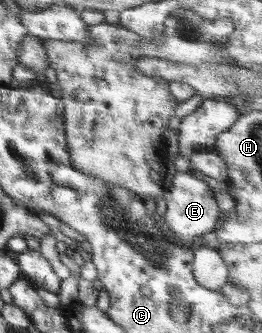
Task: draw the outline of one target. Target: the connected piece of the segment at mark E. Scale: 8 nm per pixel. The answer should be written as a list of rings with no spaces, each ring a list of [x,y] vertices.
[[[177,172],[173,177],[171,189],[165,190],[166,212],[161,217],[164,228],[172,234],[172,238],[182,245],[189,246],[197,236],[211,234],[215,230],[216,222],[222,214],[218,201],[214,197],[215,191],[204,183],[202,174],[194,172]]]

